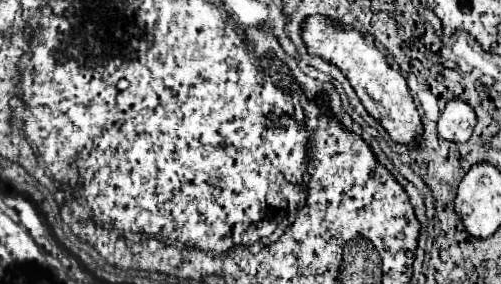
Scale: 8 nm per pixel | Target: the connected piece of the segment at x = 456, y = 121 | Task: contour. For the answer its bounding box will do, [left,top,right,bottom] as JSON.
[437,100,475,142]

